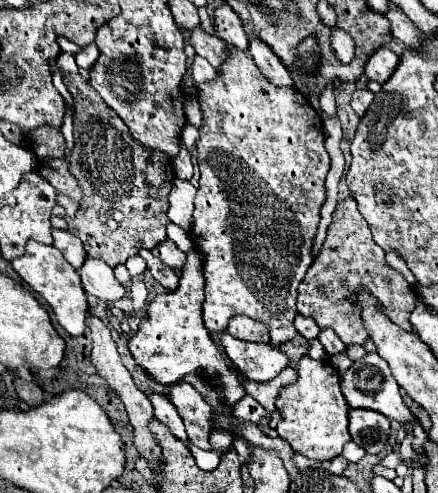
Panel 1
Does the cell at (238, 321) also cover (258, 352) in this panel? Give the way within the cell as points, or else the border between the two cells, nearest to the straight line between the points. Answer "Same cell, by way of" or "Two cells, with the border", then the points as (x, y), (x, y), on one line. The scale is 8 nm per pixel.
Two cells, with the border (226, 331), (228, 334), (231, 334), (233, 337), (235, 337), (235, 339), (255, 343), (270, 343)

